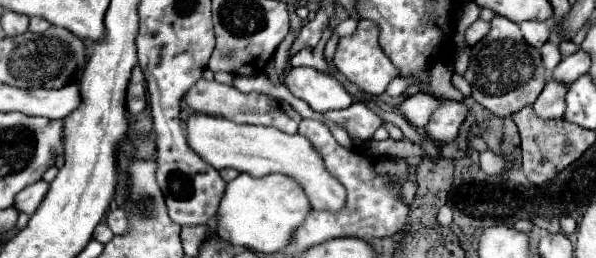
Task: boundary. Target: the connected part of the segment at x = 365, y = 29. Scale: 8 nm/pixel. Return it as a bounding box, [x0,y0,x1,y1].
[333,20,399,96]

